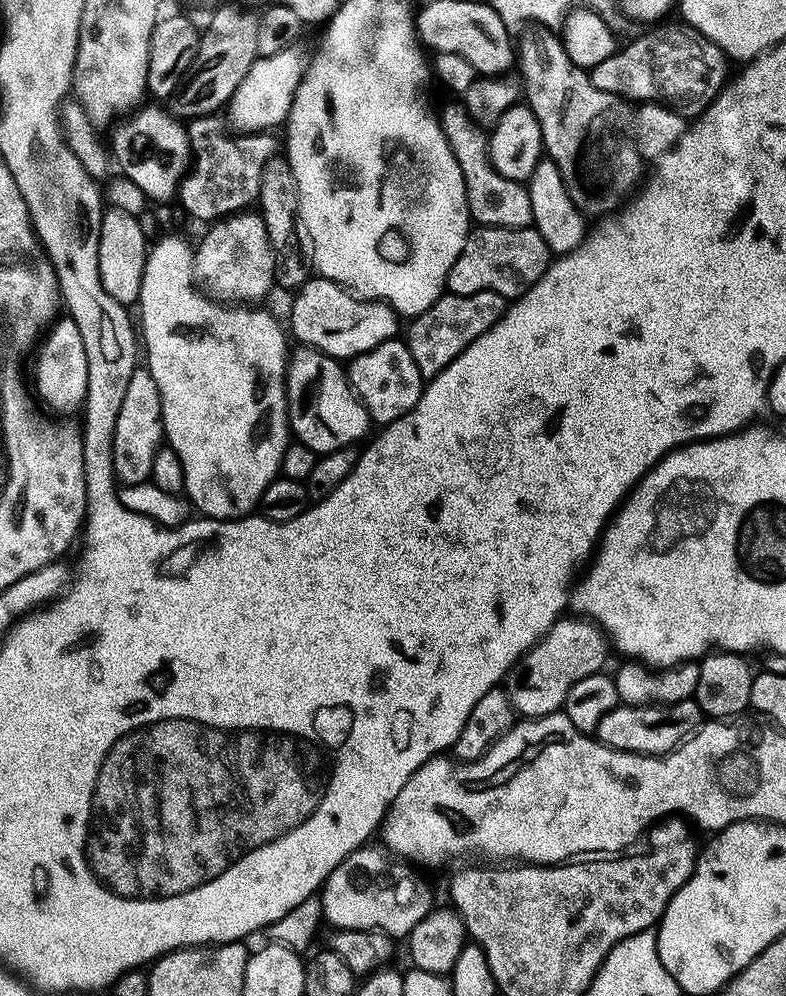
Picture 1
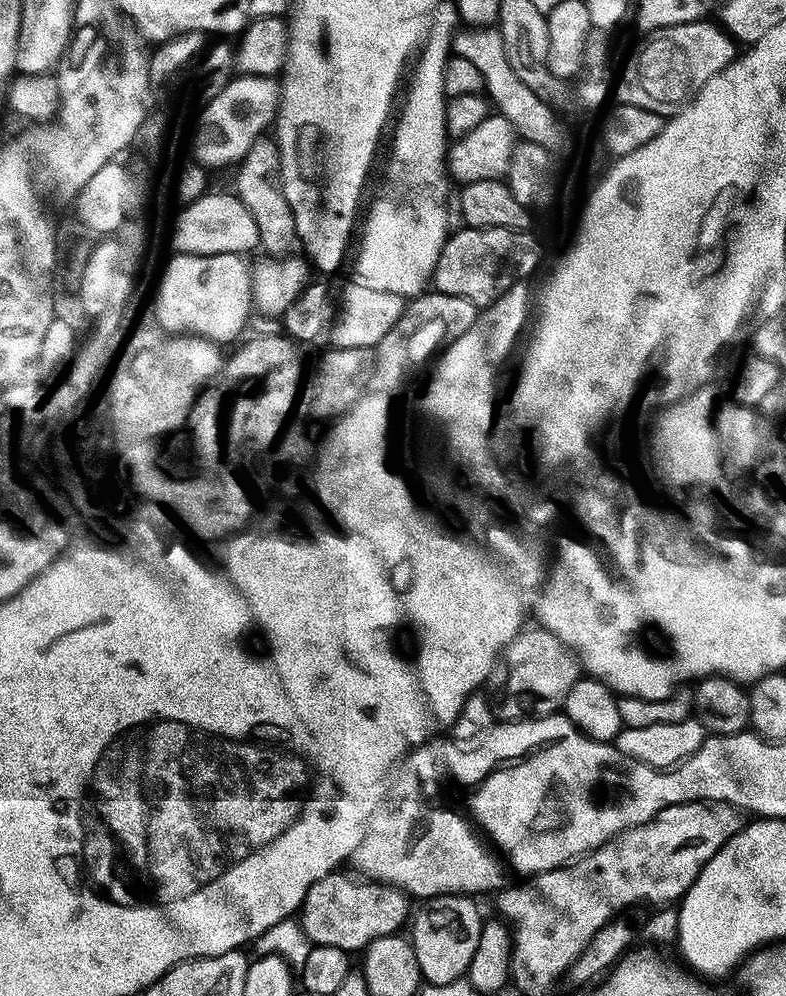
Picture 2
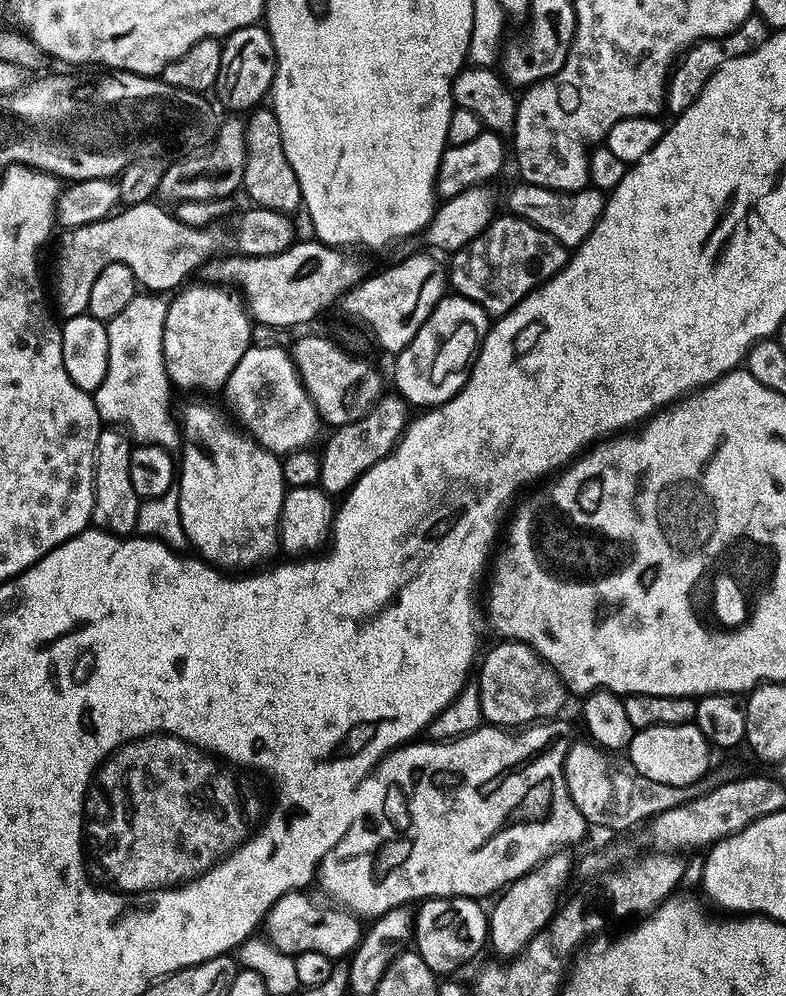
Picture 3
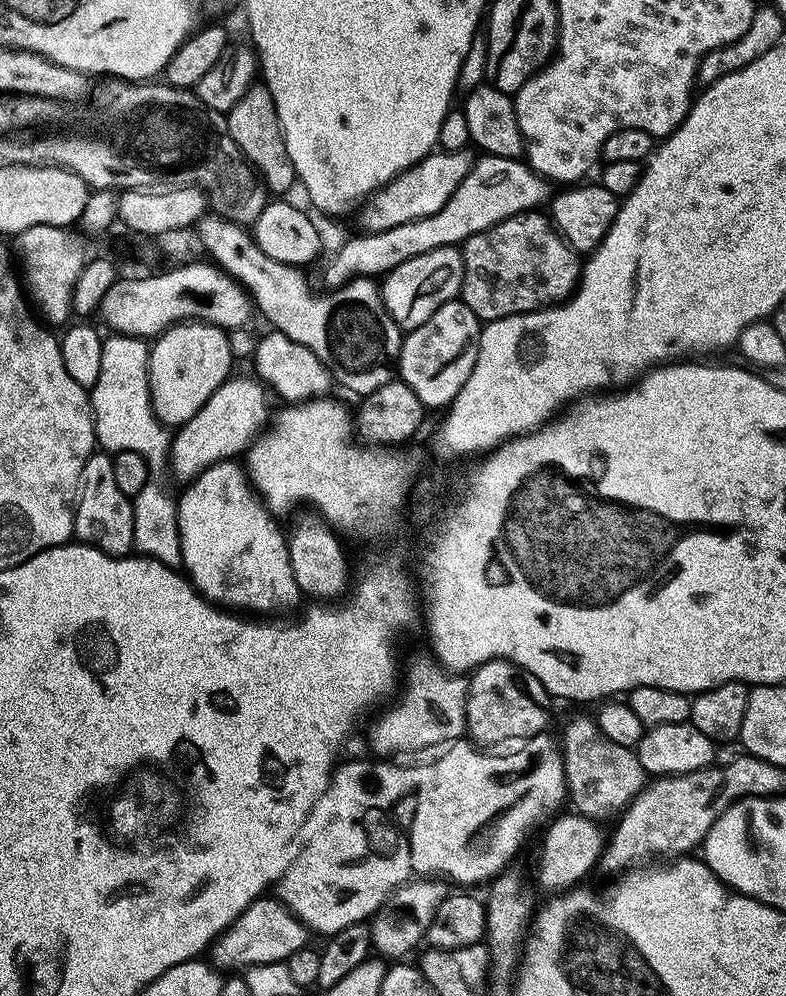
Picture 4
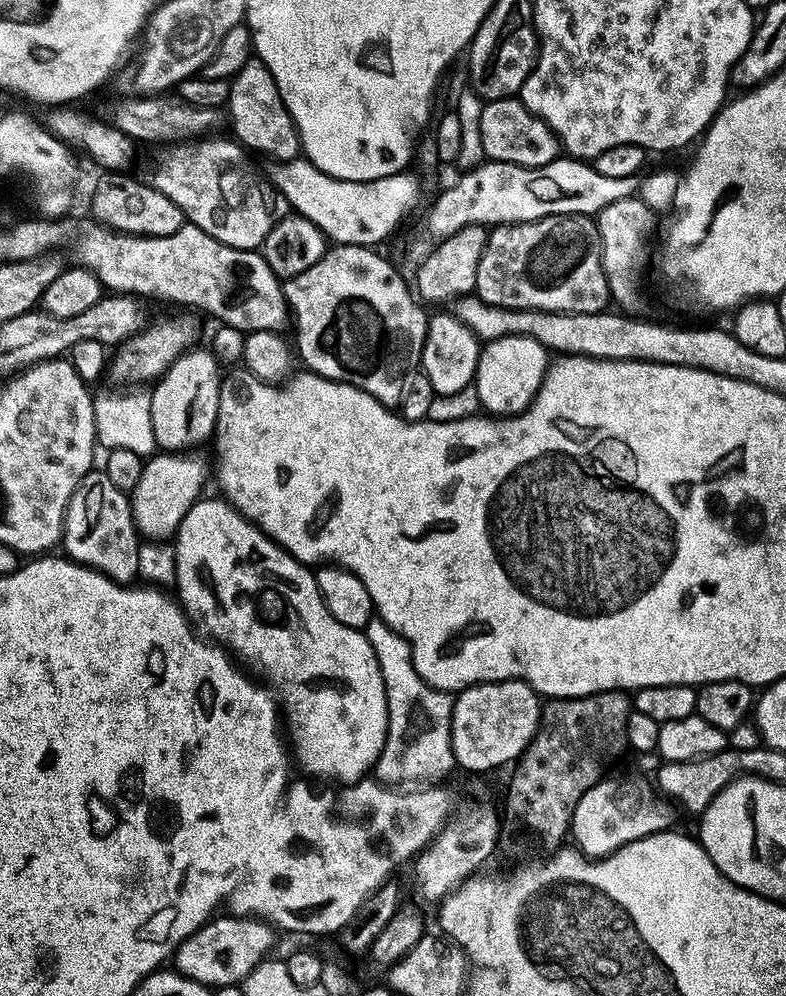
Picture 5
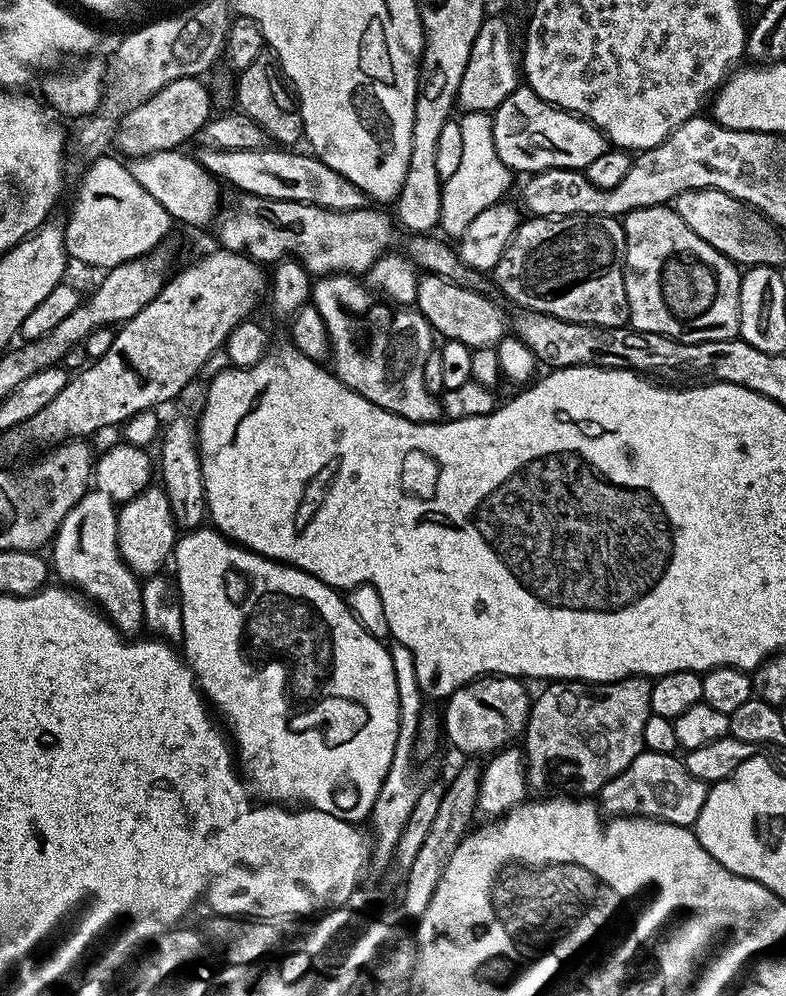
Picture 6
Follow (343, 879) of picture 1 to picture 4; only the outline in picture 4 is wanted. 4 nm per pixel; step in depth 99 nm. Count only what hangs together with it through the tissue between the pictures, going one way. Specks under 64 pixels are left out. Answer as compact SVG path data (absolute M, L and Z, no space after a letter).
M261 898L255 900L245 912L232 923L222 935L210 945L210 963L213 968L232 974L235 968L247 970L256 964L279 964L287 962L294 950L309 947L309 929L279 899Z

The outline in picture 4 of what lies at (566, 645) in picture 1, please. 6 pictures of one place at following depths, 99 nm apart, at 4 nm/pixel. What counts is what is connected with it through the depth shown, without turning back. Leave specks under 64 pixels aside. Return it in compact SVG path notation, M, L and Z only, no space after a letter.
M488 660L471 673L466 702L467 735L477 745L504 744L507 740L523 742L541 735L548 724L548 711L554 704L546 686L525 668L509 660Z

